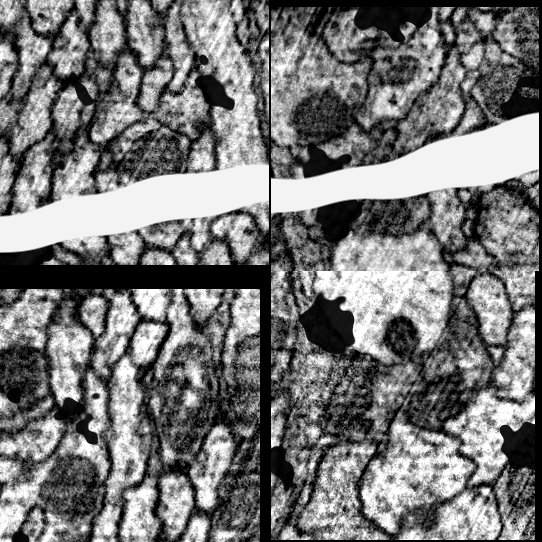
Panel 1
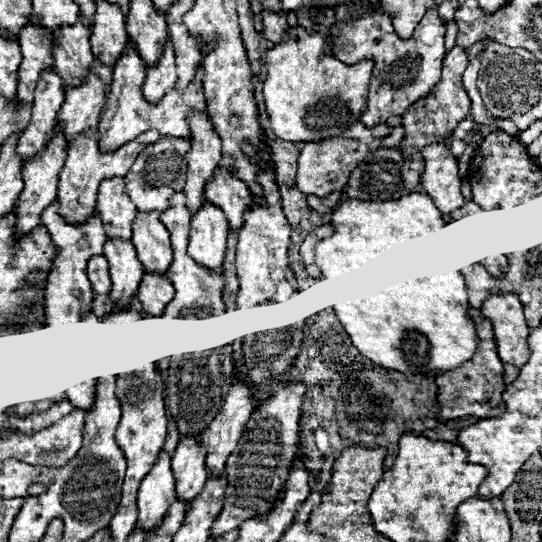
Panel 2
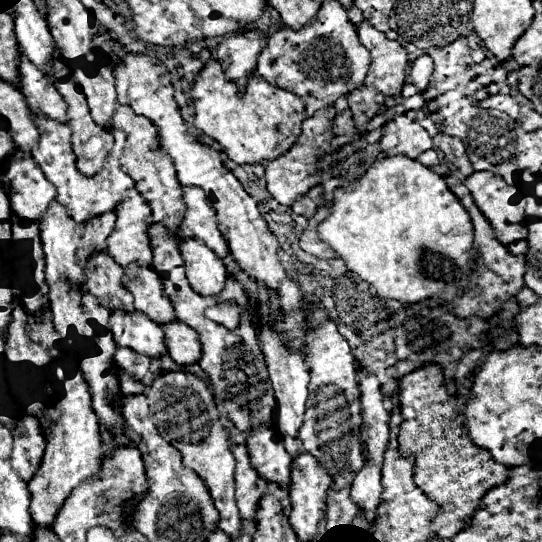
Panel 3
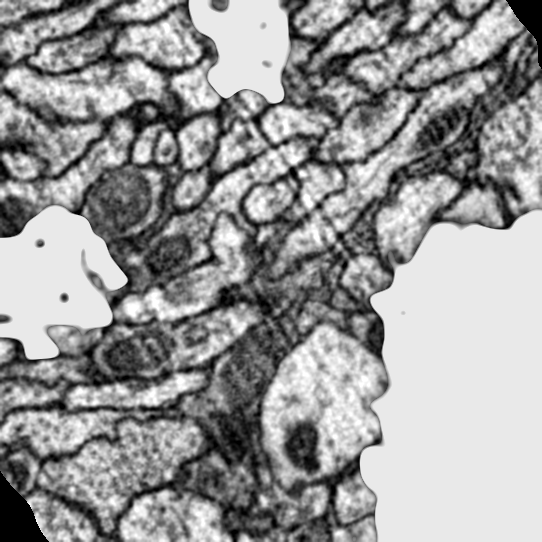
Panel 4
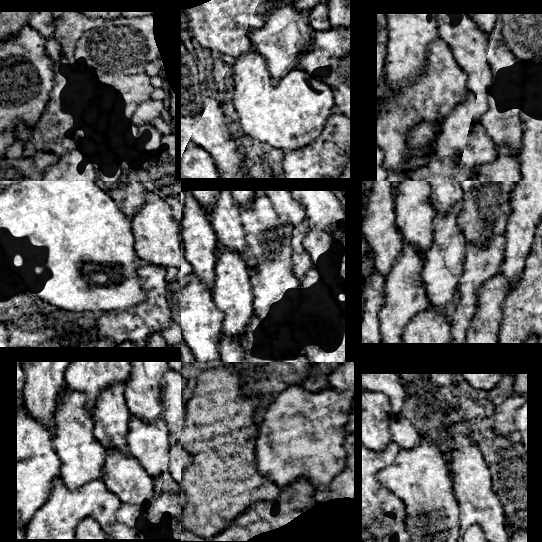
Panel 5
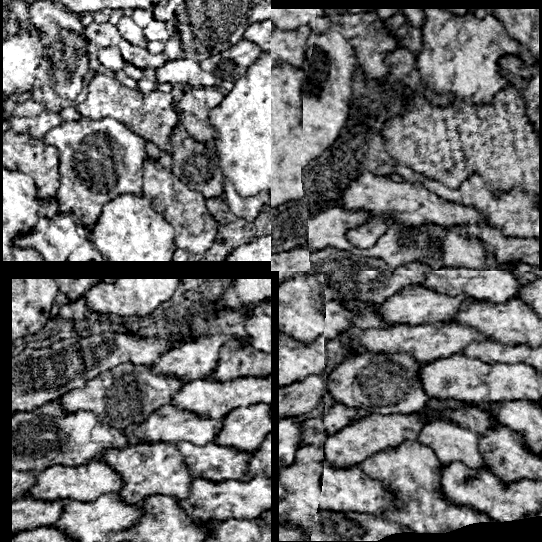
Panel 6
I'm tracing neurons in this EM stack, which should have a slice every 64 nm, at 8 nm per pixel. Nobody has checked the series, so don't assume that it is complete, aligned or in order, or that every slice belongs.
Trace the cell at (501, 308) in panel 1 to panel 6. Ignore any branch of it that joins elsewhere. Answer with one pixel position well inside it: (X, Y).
(287, 46)

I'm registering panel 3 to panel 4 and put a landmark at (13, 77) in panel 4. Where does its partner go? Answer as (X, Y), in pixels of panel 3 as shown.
(41, 497)

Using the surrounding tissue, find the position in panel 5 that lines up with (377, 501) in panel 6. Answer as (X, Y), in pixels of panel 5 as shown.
(400, 50)

